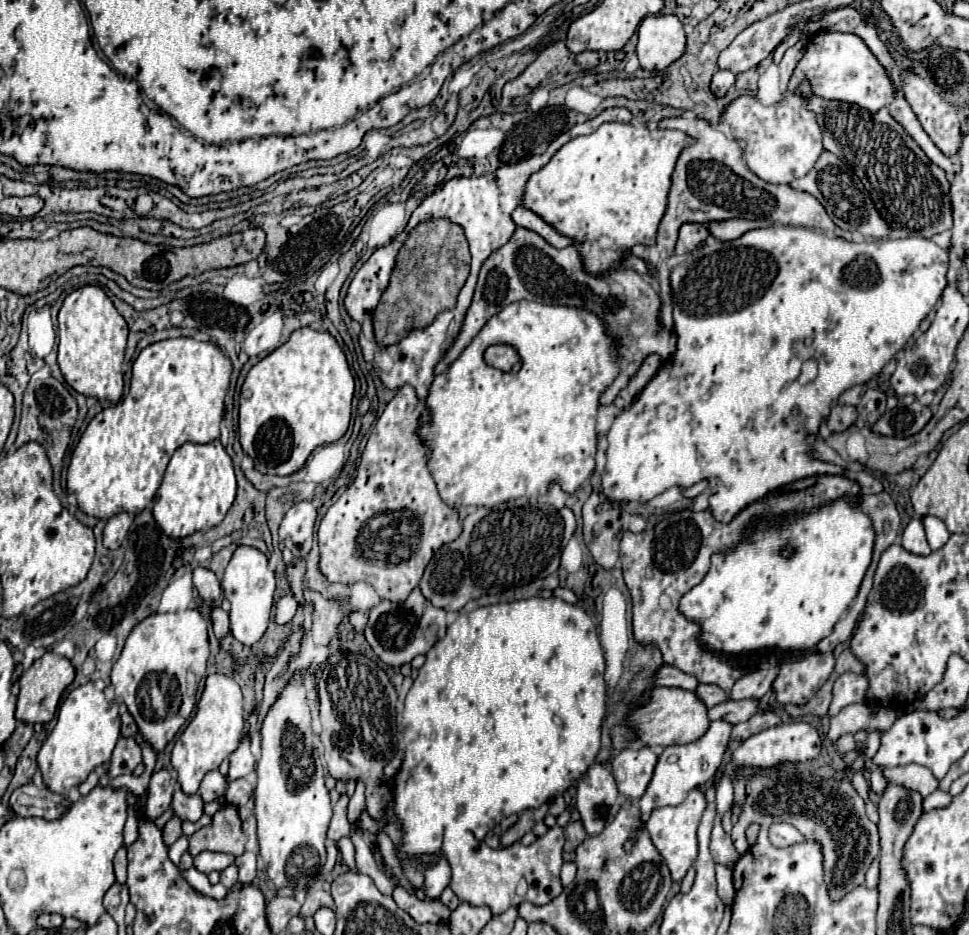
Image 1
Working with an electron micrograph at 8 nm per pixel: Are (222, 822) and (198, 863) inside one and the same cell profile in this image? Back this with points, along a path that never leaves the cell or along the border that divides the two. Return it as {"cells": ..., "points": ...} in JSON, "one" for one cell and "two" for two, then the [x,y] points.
{"cells":"two","points":[[194,858],[203,851],[211,851],[215,853],[228,853],[236,856]]}

